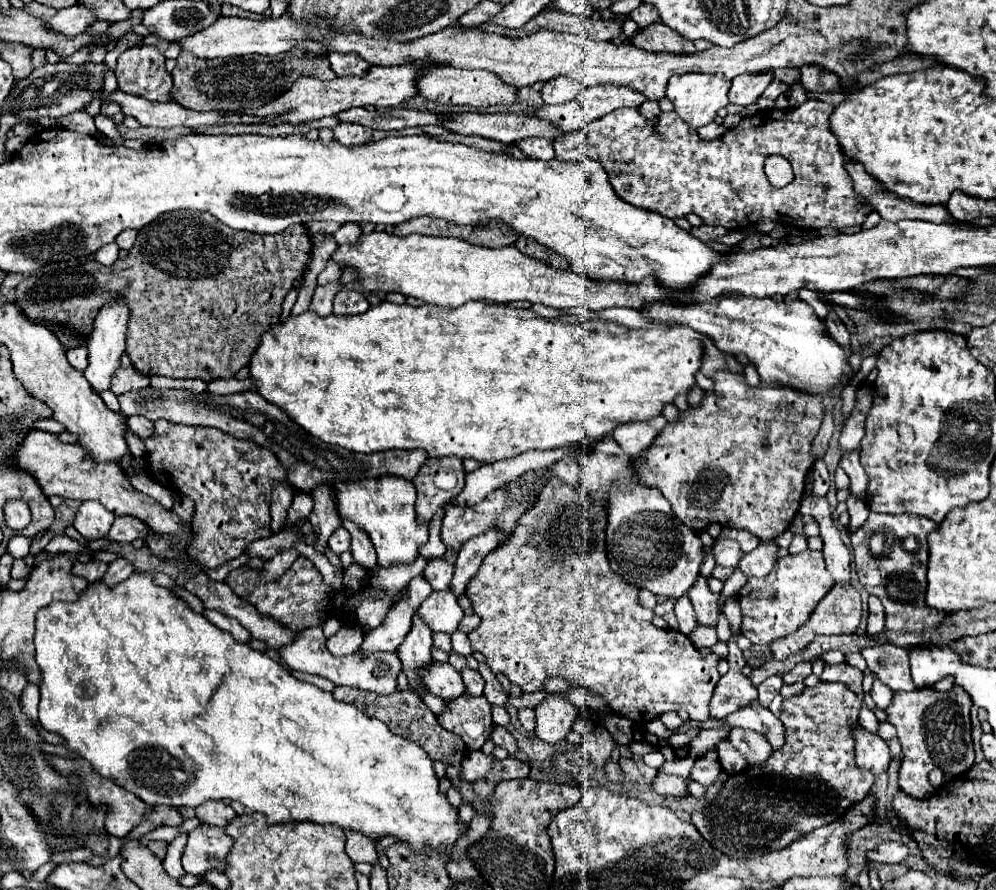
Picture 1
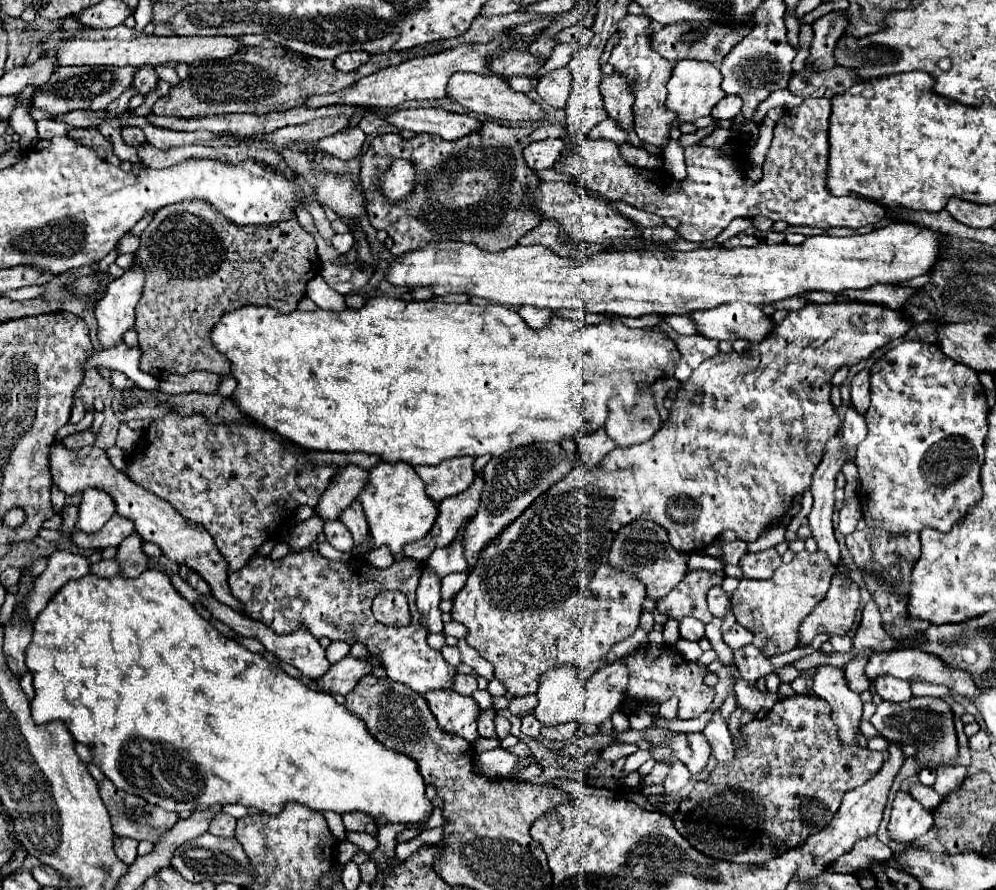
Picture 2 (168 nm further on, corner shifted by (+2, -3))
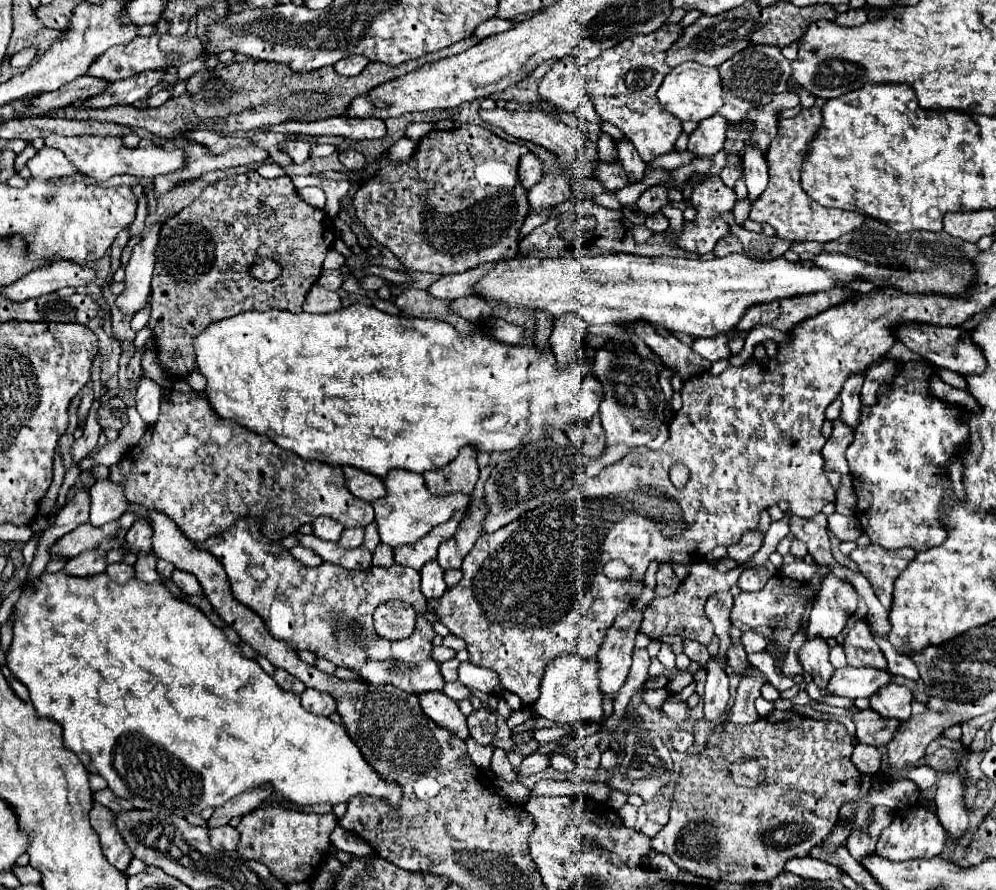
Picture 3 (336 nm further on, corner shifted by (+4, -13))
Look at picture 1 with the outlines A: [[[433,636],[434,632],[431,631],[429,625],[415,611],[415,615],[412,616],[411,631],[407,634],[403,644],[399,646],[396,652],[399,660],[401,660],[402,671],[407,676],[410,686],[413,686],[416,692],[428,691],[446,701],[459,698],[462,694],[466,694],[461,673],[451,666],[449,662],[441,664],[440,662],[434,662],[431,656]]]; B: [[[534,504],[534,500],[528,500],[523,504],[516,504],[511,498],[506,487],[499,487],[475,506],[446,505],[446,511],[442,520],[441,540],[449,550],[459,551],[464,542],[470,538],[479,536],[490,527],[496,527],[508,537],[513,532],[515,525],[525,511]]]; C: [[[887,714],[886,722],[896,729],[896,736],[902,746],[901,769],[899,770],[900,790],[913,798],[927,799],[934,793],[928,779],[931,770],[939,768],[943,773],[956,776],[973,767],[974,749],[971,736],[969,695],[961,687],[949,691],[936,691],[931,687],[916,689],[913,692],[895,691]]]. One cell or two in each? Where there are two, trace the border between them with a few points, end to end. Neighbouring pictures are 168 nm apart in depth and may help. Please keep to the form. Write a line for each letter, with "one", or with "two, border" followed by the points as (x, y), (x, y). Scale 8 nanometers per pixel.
A: two, border (433, 662), (418, 676), (419, 682), (426, 690)
B: one
C: one

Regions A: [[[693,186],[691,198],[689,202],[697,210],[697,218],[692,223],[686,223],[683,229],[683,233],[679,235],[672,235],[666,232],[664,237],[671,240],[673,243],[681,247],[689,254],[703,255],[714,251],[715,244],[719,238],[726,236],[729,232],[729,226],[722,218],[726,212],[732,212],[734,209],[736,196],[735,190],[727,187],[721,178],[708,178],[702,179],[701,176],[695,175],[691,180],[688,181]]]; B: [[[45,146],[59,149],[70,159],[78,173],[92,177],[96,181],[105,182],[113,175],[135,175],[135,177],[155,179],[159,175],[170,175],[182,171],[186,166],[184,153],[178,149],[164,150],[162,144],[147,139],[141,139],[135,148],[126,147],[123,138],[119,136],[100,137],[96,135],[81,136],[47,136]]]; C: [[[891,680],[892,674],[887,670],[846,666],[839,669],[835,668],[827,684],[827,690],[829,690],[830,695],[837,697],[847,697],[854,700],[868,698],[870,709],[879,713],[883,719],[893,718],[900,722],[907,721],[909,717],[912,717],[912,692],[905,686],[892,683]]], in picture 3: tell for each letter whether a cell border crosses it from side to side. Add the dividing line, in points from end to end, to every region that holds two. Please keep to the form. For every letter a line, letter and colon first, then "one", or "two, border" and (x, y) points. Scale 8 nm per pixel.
A: one
B: one
C: two, border (890, 682), (877, 688), (867, 697)

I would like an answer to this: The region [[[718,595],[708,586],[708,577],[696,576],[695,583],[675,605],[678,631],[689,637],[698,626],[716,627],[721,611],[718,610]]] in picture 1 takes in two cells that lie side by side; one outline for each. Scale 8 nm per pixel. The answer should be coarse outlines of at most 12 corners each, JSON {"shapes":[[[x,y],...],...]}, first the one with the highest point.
{"shapes":[[[708,577],[686,592],[698,626],[716,627],[721,611]],[[686,595],[672,612],[678,631],[689,637],[698,627],[694,608]]]}

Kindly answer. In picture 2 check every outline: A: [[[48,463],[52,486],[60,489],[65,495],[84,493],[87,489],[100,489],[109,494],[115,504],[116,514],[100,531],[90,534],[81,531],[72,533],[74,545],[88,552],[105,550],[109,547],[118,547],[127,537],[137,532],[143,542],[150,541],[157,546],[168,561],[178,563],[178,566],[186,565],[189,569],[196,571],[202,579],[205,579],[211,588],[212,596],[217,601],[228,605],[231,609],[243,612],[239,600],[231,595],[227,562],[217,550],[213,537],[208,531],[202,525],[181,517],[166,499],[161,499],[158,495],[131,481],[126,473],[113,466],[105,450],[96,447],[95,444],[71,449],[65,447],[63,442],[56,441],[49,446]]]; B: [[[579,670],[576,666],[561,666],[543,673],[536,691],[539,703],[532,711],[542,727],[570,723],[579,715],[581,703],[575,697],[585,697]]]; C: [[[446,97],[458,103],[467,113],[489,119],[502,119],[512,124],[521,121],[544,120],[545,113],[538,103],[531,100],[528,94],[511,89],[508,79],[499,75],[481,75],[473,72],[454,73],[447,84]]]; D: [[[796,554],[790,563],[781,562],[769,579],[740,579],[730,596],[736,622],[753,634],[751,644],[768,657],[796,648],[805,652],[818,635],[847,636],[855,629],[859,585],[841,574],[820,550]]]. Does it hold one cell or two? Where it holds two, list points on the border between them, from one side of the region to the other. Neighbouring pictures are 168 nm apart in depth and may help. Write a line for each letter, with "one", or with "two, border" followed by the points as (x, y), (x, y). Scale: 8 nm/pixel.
A: two, border (116, 514), (118, 513), (128, 518), (133, 523), (136, 531)
B: one
C: one
D: two, border (838, 570), (831, 577), (824, 597), (800, 623), (796, 647)

